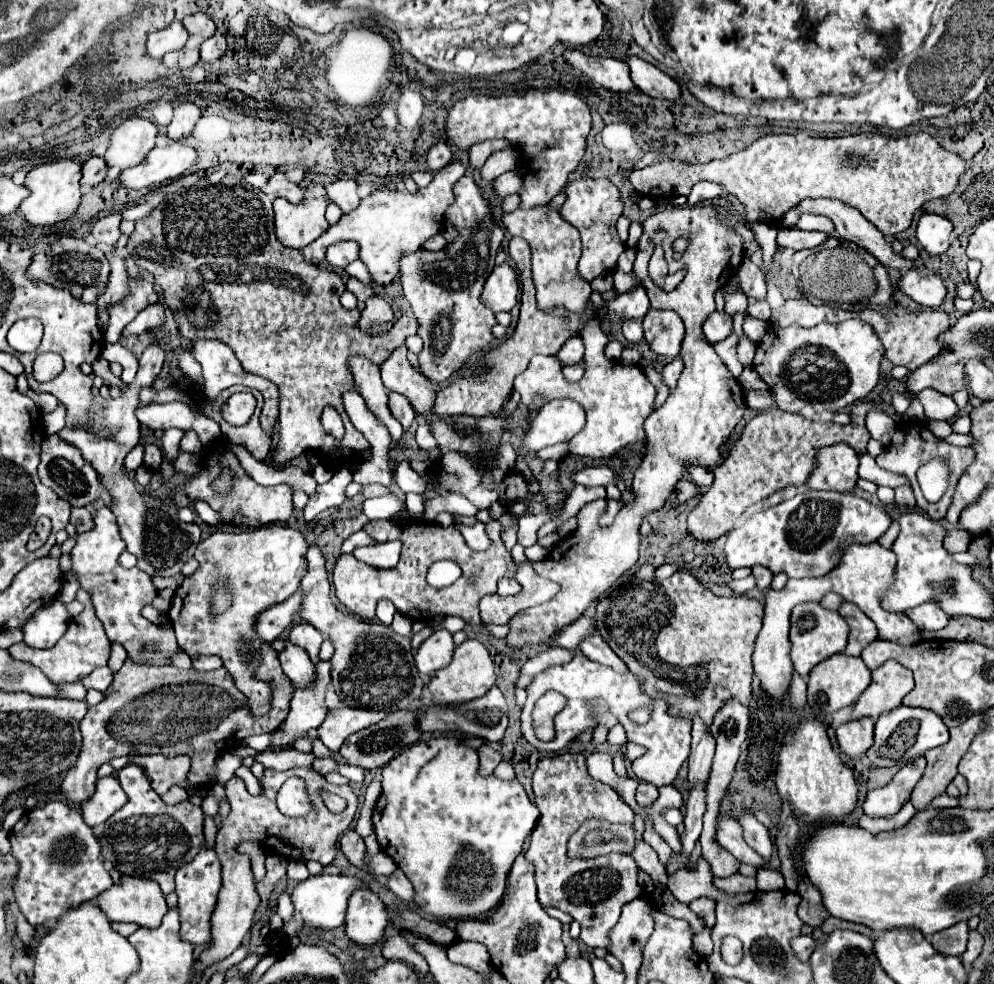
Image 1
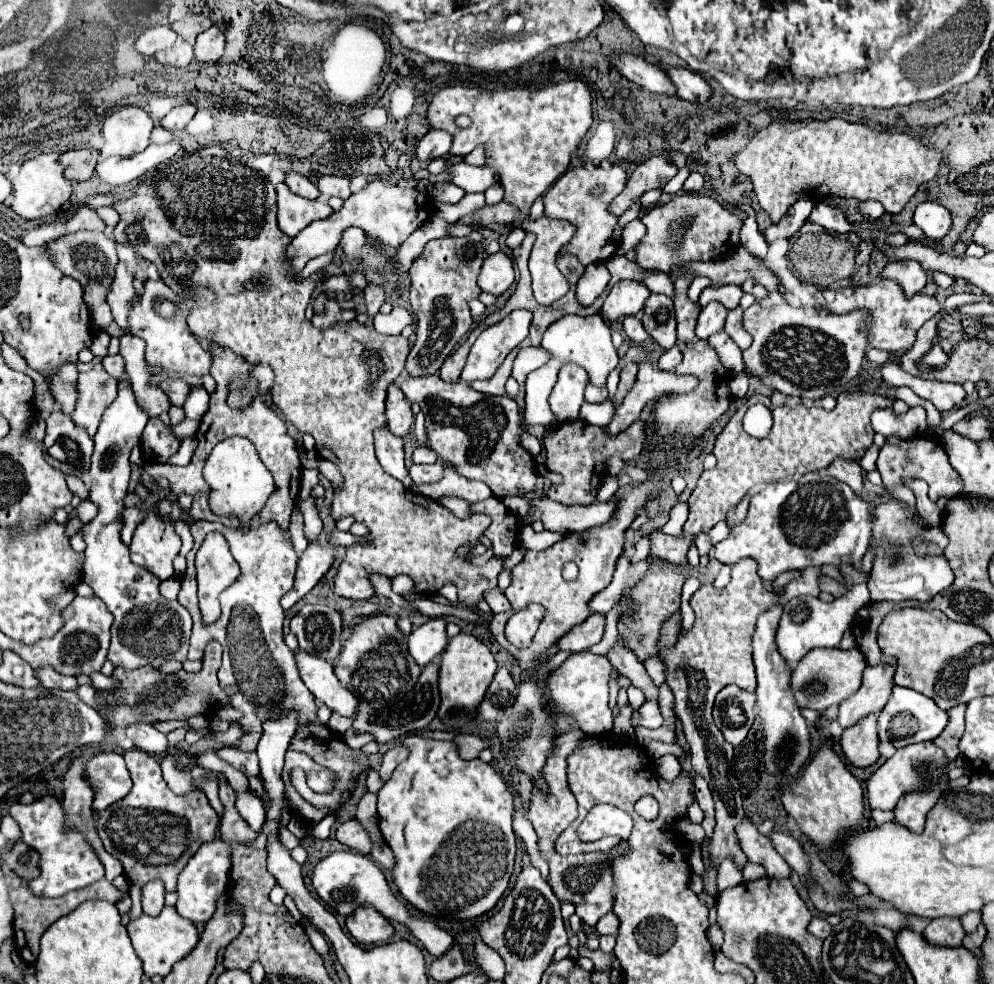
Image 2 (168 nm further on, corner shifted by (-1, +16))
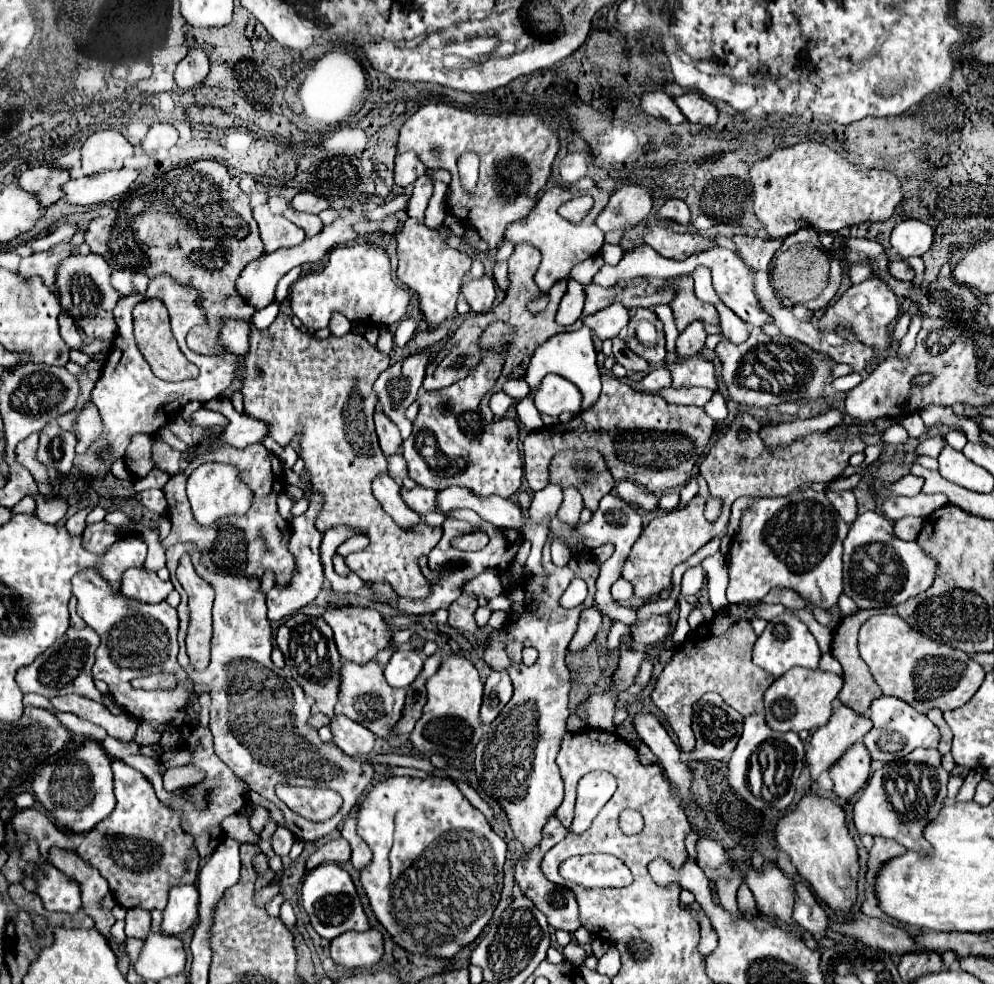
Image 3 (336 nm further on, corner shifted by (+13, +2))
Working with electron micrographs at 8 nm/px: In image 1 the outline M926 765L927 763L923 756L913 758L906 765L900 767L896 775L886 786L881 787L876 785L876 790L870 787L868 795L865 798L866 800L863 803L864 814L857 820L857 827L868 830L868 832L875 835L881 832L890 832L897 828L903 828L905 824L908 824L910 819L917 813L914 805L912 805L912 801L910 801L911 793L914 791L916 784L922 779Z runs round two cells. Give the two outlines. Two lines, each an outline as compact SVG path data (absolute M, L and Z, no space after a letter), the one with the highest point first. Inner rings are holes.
M923 756L913 758L900 767L886 786L876 785L876 790L870 787L863 803L863 815L870 817L896 815L902 806L910 801L911 793L922 779L926 765Z
M908 801L894 816L870 817L862 815L861 818L857 820L856 825L875 835L880 834L881 832L890 832L897 828L903 828L905 824L910 822L910 819L912 819L916 813L912 801Z

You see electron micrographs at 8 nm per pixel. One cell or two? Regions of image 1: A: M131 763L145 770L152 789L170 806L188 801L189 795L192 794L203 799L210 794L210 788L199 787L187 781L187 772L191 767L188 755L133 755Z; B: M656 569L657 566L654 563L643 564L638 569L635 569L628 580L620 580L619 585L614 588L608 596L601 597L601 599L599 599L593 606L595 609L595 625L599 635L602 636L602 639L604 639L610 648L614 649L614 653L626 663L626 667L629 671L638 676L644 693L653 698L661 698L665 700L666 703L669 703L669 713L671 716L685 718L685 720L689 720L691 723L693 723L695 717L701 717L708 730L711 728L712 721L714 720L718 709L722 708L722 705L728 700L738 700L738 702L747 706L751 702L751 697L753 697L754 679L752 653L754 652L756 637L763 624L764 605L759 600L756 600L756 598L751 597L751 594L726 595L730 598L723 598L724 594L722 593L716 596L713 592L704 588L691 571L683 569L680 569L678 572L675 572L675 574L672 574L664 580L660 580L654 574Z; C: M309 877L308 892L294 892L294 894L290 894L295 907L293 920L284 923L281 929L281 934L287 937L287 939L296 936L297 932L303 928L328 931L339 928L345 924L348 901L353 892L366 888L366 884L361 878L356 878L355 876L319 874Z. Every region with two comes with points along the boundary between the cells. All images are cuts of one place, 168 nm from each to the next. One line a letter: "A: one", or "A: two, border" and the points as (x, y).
A: two, border (189, 794), (182, 787), (173, 785), (161, 795)
B: one
C: one

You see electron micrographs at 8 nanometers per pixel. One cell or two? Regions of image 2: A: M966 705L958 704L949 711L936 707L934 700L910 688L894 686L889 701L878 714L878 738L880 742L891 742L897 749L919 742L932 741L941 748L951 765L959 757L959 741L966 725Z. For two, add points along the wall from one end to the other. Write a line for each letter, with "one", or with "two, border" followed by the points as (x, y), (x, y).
A: two, border (948, 711), (946, 724), (931, 740)

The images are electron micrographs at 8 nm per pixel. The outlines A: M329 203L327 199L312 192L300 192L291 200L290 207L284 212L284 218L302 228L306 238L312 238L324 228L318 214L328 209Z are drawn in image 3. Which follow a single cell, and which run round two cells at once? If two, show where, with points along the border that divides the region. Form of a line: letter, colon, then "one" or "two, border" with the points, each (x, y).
A: two, border (290, 207), (297, 211), (317, 215)

